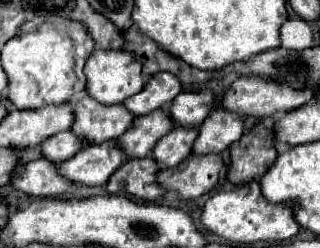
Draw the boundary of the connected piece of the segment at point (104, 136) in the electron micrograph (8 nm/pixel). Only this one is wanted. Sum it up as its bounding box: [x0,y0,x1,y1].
[72,96,134,146]

